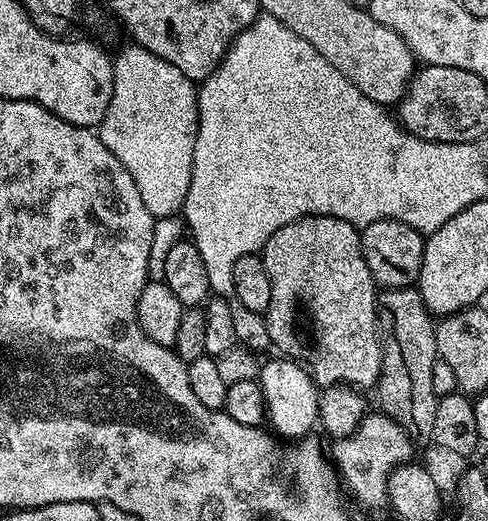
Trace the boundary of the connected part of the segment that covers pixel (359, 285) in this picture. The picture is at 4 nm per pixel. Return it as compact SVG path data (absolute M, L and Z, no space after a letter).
M302 217L298 221L288 223L280 227L268 239L266 246L260 250L260 256L264 263L264 271L268 271L268 283L272 283L272 303L268 303L268 311L264 314L268 323L268 335L270 344L281 356L290 358L306 366L310 378L315 385L327 387L333 385L353 386L359 391L373 390L378 384L378 376L382 370L382 338L378 332L378 293L372 275L368 271L366 257L362 253L362 238L359 230L350 225L344 219L335 217Z

